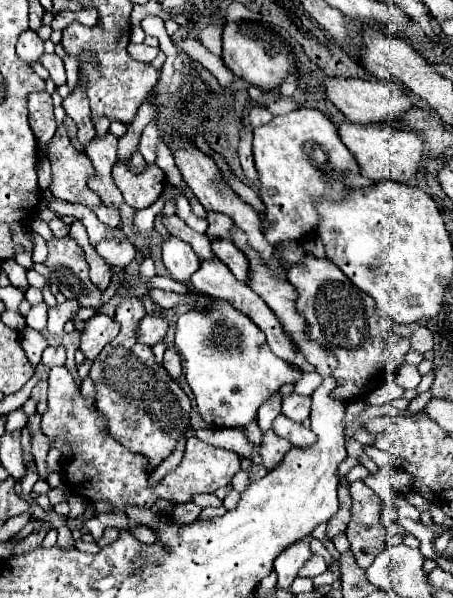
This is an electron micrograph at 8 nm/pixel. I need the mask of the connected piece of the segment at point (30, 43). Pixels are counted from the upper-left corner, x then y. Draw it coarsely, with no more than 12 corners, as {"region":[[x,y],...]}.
{"region":[[32,30],[18,38],[16,54],[32,64],[44,54],[44,42]]}

